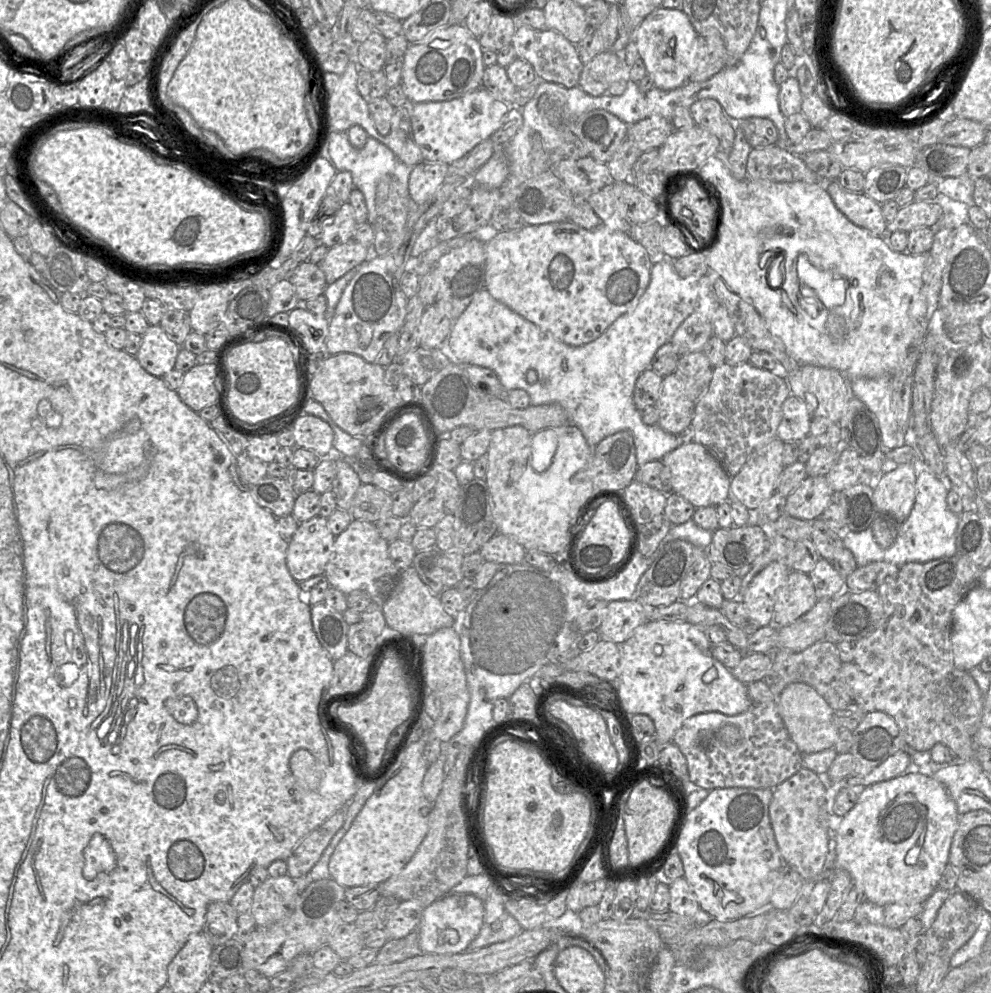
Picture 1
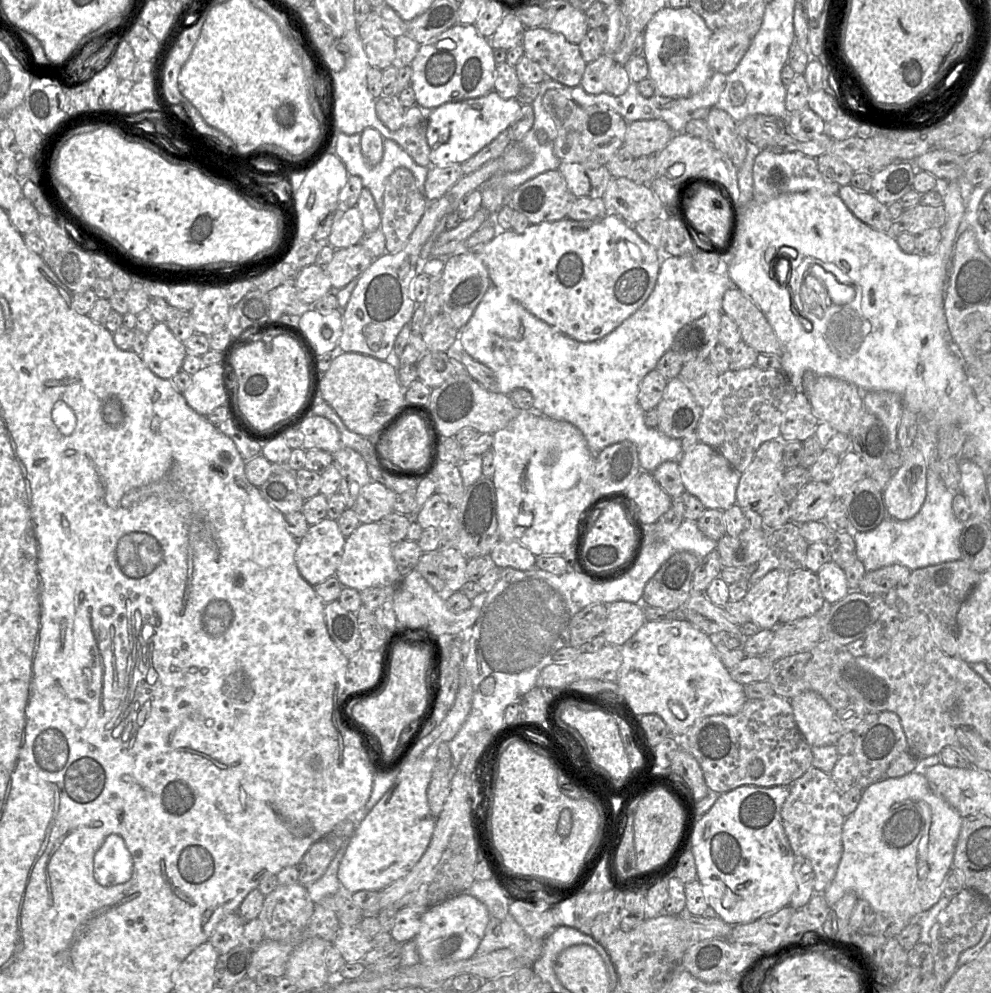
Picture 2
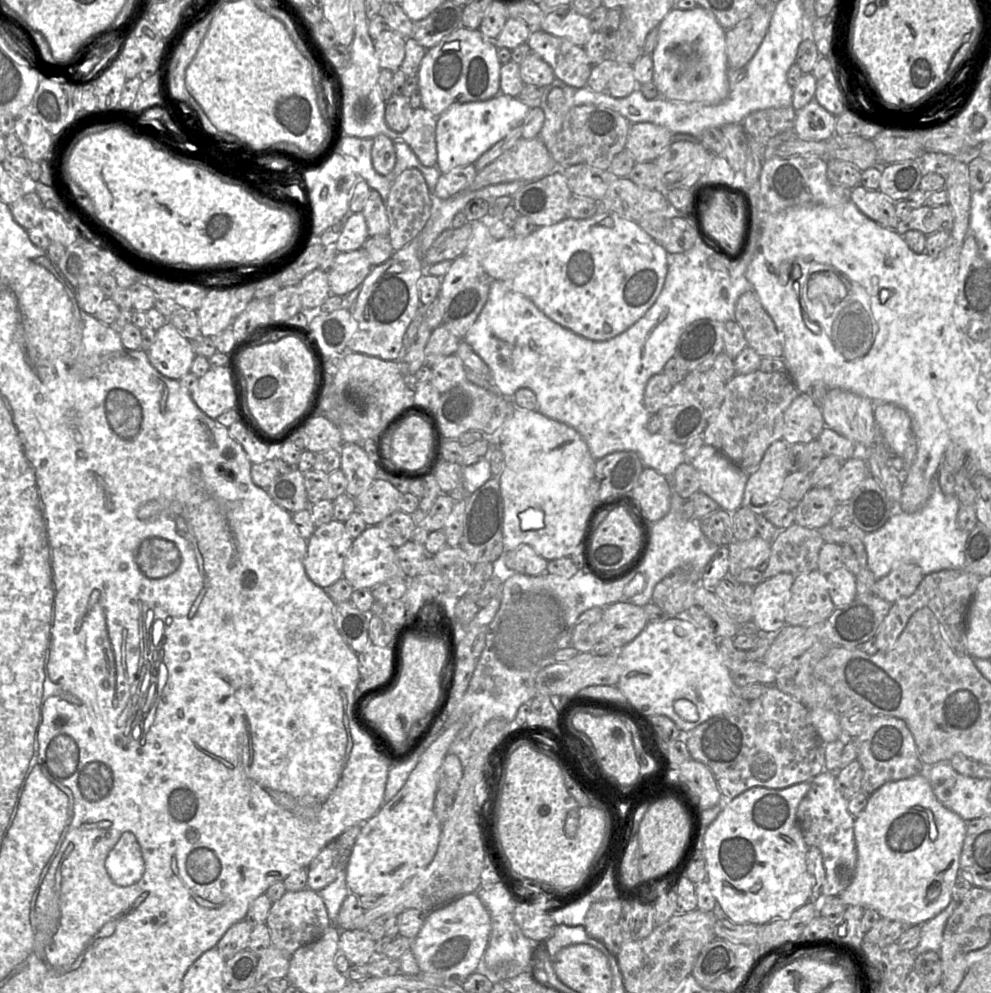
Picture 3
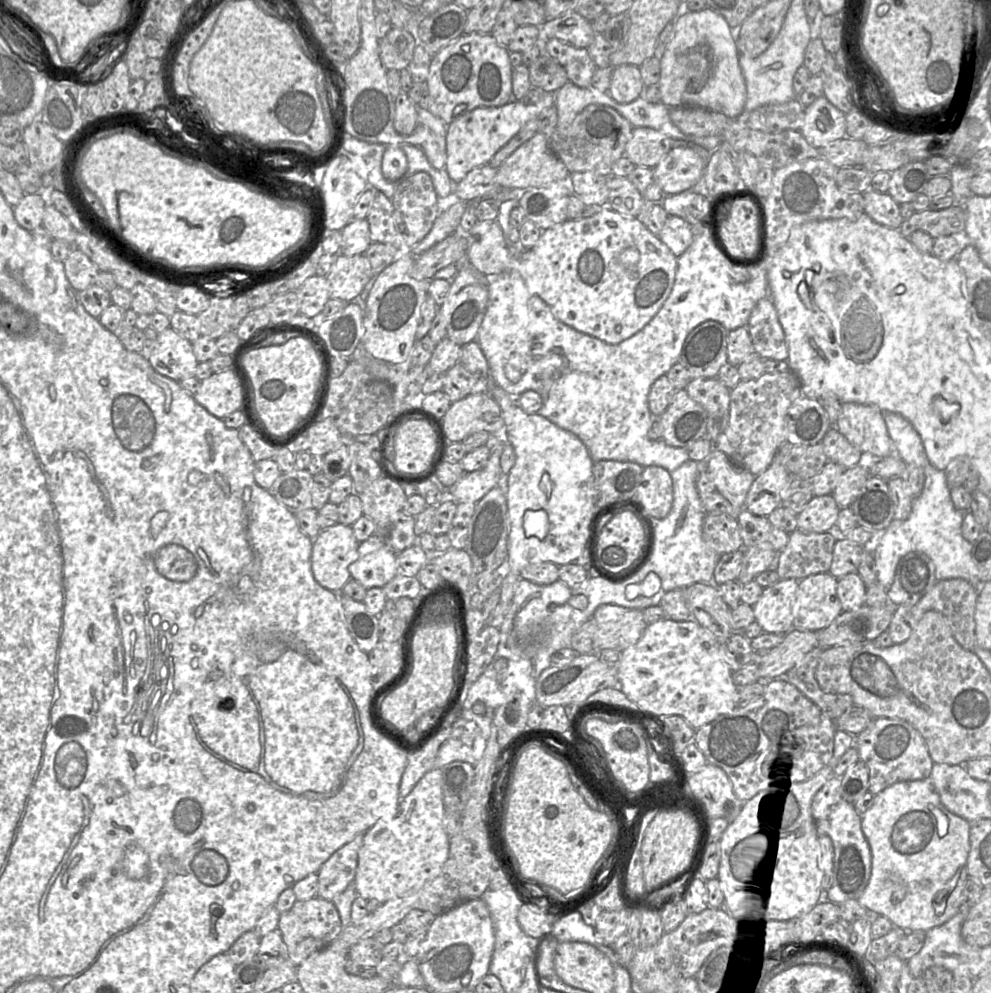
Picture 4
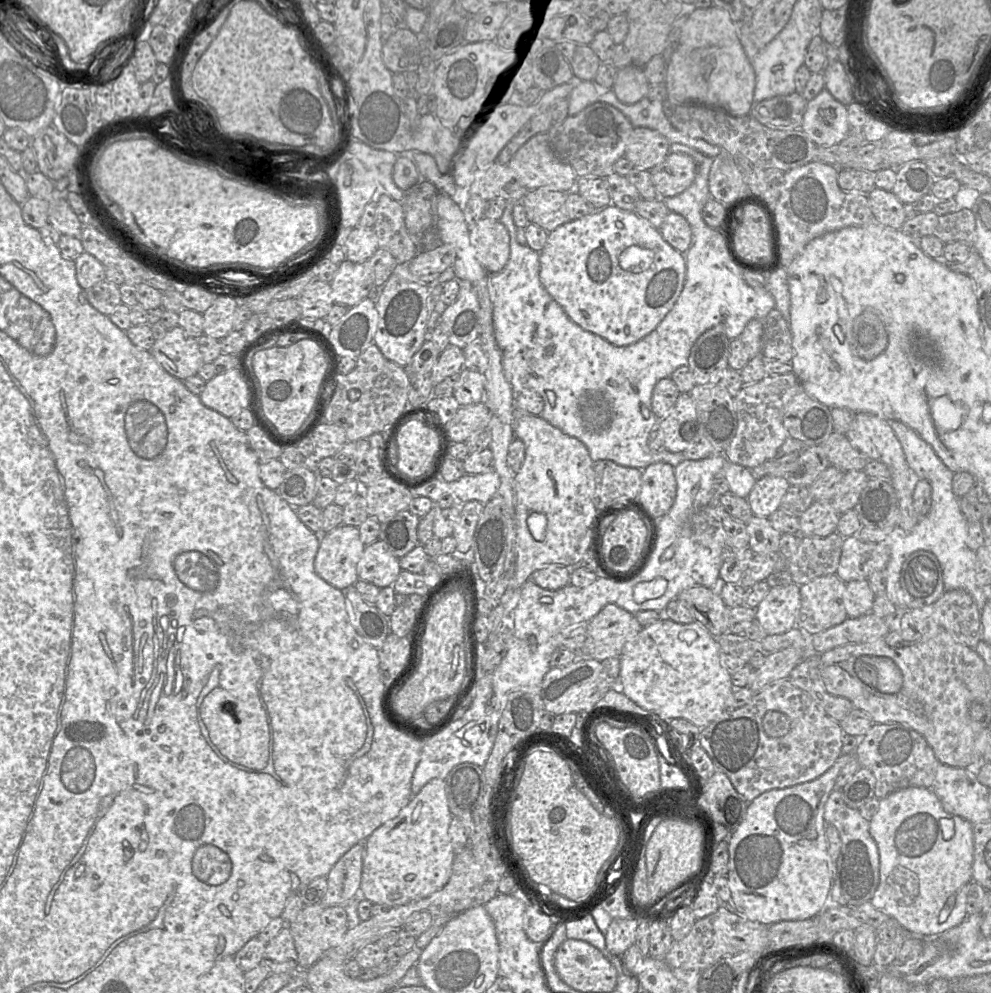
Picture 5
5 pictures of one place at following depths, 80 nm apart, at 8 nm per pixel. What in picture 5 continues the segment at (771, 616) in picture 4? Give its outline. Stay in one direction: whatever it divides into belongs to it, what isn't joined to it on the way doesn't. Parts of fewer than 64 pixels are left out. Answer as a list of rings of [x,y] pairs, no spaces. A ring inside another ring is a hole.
[[[791,583],[771,587],[755,609],[755,619],[767,635],[786,633],[798,625],[800,586]]]

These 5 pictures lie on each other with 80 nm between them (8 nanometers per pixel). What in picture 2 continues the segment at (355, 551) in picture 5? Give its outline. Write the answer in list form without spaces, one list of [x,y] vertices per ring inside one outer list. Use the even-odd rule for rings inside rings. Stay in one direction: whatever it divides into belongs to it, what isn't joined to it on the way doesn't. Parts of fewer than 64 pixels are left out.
[[[327,517],[309,526],[307,533],[298,540],[295,562],[300,575],[312,587],[335,576],[345,540],[337,520]]]

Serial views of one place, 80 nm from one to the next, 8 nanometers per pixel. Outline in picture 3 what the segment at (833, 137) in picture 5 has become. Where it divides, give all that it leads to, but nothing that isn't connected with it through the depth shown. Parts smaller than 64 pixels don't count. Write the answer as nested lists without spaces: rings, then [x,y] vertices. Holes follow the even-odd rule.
[[[815,99],[796,111],[793,131],[802,140],[827,141],[835,134],[836,117]]]

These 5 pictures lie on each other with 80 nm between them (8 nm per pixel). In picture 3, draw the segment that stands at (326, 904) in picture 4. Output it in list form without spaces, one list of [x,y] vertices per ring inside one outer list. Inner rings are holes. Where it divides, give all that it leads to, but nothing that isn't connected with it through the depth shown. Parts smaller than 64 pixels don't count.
[[[305,888],[300,891],[287,891],[272,903],[266,919],[272,946],[291,956],[298,948],[319,939],[333,924],[319,893]]]

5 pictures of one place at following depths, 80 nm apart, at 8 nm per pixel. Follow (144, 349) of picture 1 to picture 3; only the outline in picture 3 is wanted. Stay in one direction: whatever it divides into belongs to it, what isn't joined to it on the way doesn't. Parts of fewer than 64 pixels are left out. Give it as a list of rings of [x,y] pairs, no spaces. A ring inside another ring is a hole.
[[[166,322],[166,324],[156,331],[155,339],[146,353],[149,362],[159,373],[174,380],[180,380],[190,372],[196,356],[191,341],[182,336],[170,322]]]

